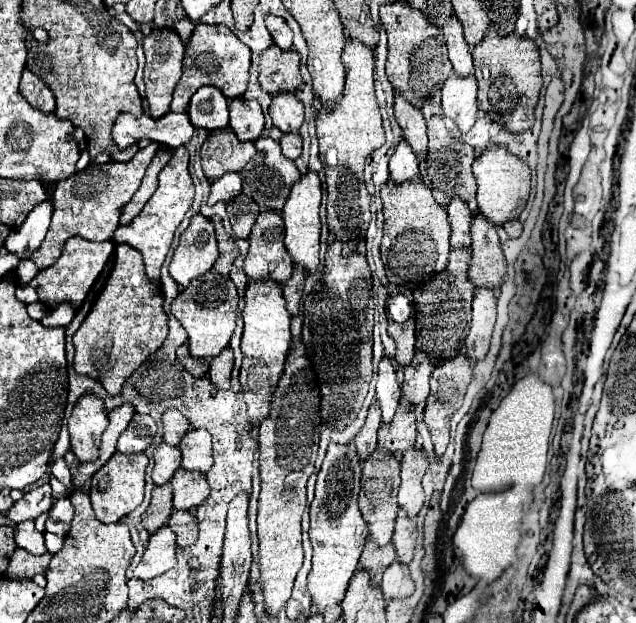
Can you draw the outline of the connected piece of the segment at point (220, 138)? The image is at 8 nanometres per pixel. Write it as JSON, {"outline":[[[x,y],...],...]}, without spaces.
{"outline":[[[233,129],[211,131],[201,145],[201,167],[209,181],[223,177],[225,173],[241,171],[247,161],[255,155],[255,145],[251,141],[241,143]]]}

